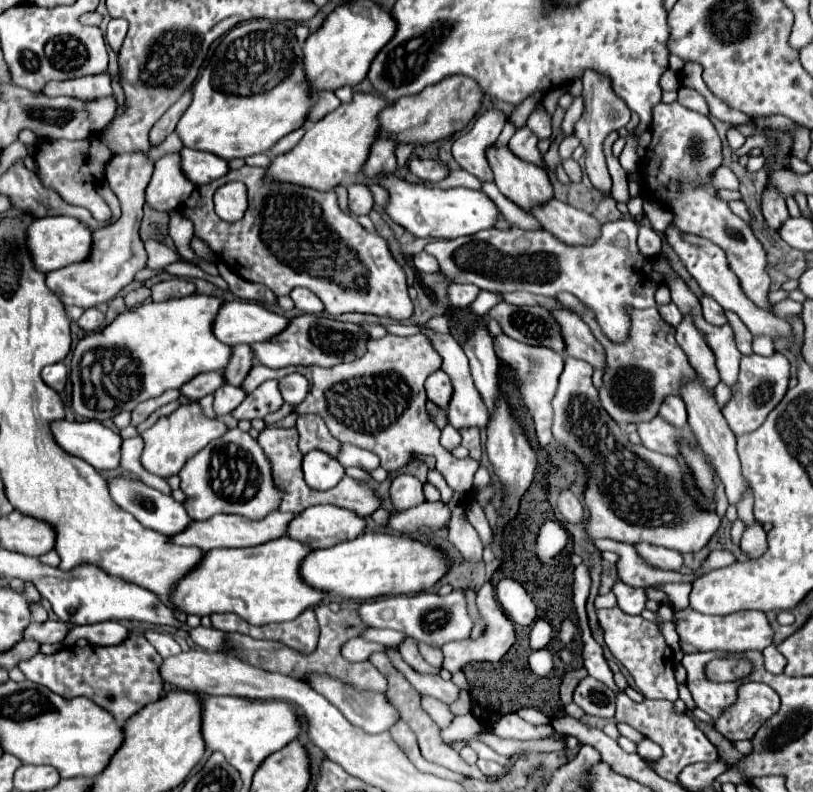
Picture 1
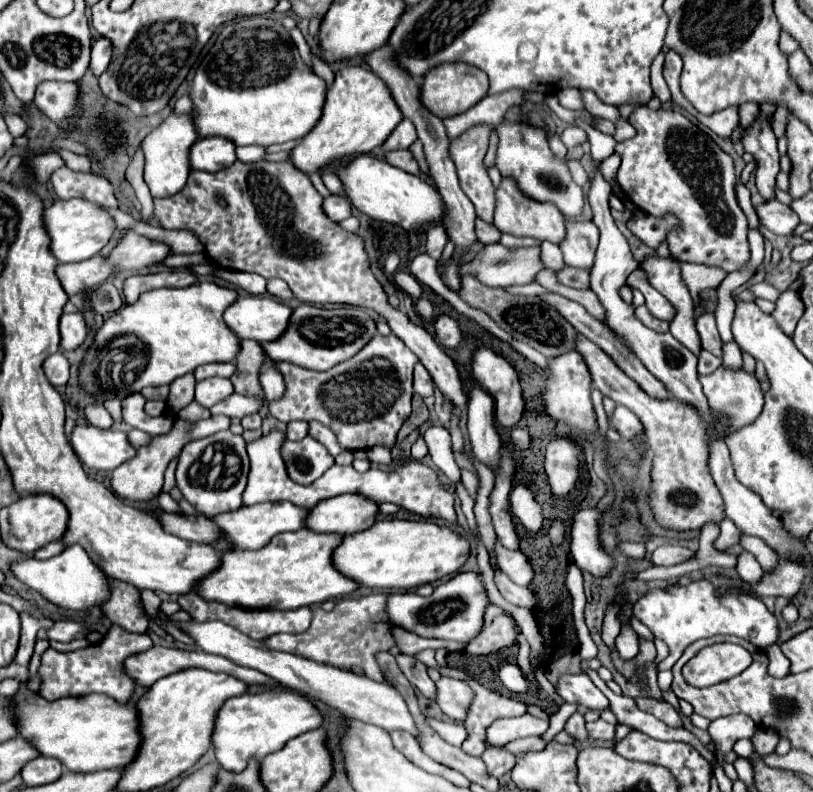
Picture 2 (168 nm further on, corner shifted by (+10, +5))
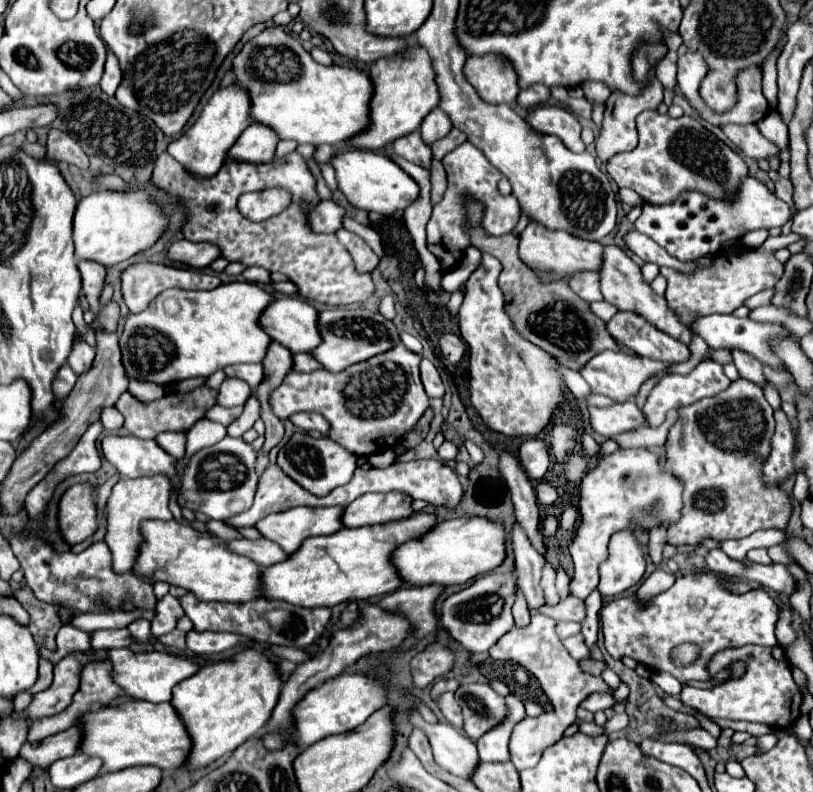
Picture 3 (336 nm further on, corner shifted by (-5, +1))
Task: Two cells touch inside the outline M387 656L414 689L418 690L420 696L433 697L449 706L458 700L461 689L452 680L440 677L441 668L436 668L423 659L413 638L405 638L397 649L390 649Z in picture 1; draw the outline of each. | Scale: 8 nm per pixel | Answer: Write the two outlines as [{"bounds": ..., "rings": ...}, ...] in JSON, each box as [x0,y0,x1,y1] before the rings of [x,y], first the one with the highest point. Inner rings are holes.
[{"bounds":[397,638,441,676],"rings":[[[405,638],[404,642],[397,647],[397,650],[399,650],[402,660],[414,669],[414,672],[431,676],[440,674],[441,668],[436,668],[423,659],[418,651],[417,642],[413,638]]]},{"bounds":[387,649,461,706],"rings":[[[390,649],[387,656],[393,662],[394,667],[397,667],[409,683],[414,686],[414,689],[418,690],[420,696],[433,697],[435,700],[449,706],[458,700],[461,689],[452,680],[442,679],[440,674],[431,676],[414,672],[414,669],[402,660],[402,656],[400,656],[397,649]]]}]

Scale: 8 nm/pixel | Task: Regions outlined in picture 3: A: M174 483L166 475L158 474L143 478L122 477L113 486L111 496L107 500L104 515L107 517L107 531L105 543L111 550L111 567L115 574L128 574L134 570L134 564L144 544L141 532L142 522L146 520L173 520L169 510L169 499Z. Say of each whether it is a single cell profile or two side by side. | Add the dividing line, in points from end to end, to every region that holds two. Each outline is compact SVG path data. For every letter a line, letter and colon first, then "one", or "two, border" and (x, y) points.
A: one

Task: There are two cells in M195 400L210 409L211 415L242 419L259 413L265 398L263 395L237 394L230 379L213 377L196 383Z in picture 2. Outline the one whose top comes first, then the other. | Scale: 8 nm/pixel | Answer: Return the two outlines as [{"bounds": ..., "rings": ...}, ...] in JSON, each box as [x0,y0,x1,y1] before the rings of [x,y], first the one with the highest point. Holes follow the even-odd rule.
[{"bounds":[195,377,235,409],"rings":[[[213,377],[196,383],[195,400],[201,406],[212,409],[214,404],[225,400],[232,393],[235,393],[235,390],[230,379]]]},{"bounds":[210,393,265,419],"rings":[[[232,393],[225,400],[218,401],[214,407],[210,409],[211,415],[224,415],[242,419],[250,414],[260,412],[263,407],[265,398],[263,395],[241,395]]]}]

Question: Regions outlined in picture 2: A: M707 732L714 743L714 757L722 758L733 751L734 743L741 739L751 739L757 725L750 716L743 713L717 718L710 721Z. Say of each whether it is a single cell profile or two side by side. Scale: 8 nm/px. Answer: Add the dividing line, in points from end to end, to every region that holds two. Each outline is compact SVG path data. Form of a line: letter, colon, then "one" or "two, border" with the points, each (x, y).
A: one

